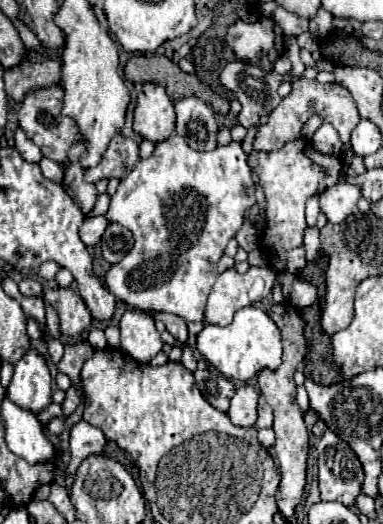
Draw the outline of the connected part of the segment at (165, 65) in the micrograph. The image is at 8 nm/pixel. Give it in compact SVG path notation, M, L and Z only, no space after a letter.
M140 54L140 56L128 58L128 62L124 66L124 76L126 76L126 80L130 80L134 84L144 84L144 82L160 84L160 82L164 82L166 94L174 102L178 98L196 96L196 98L204 100L206 104L210 104L210 108L216 114L228 114L228 110L230 110L230 104L226 98L218 96L208 86L204 86L196 74L182 72L172 60L168 60L162 54L154 54L154 56Z

